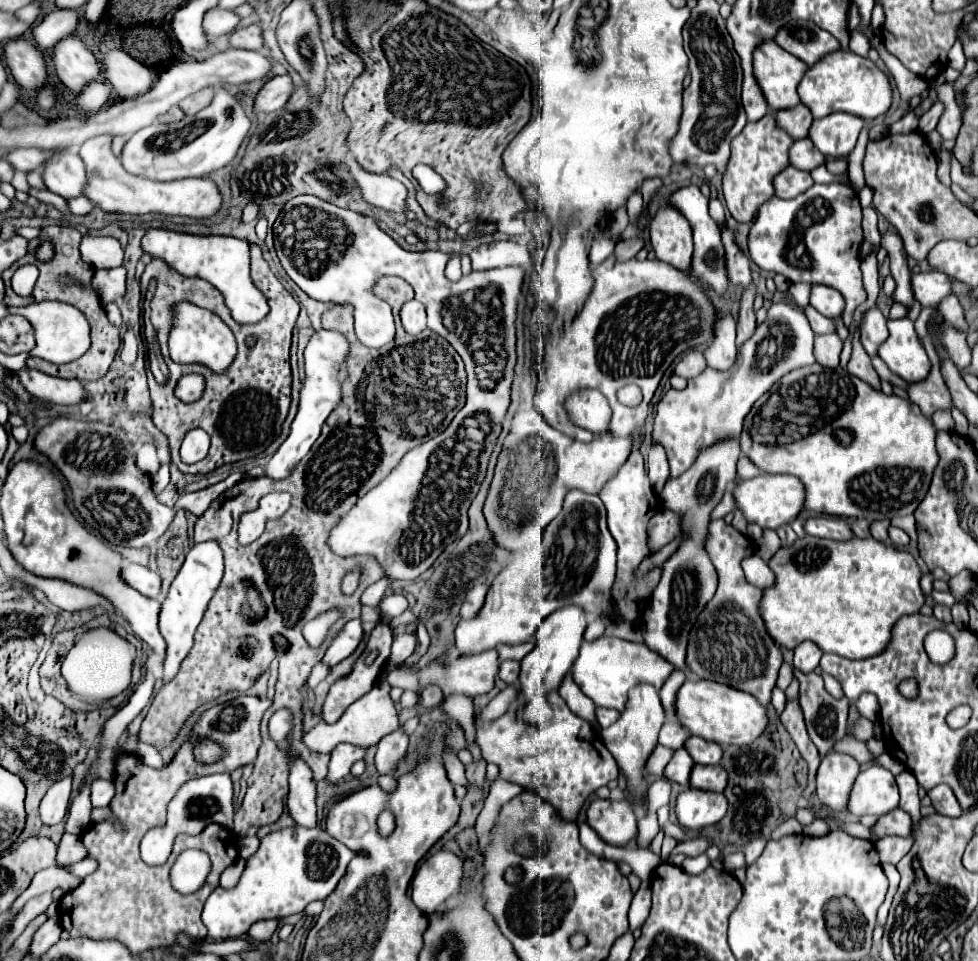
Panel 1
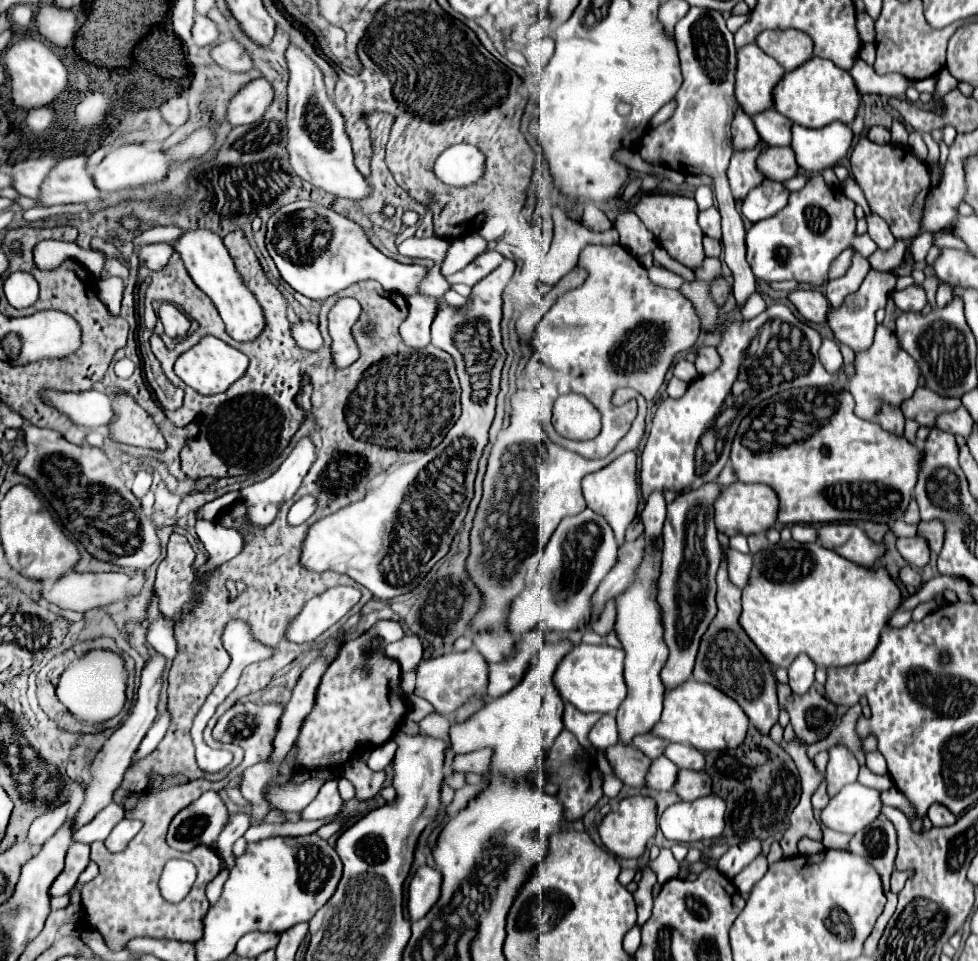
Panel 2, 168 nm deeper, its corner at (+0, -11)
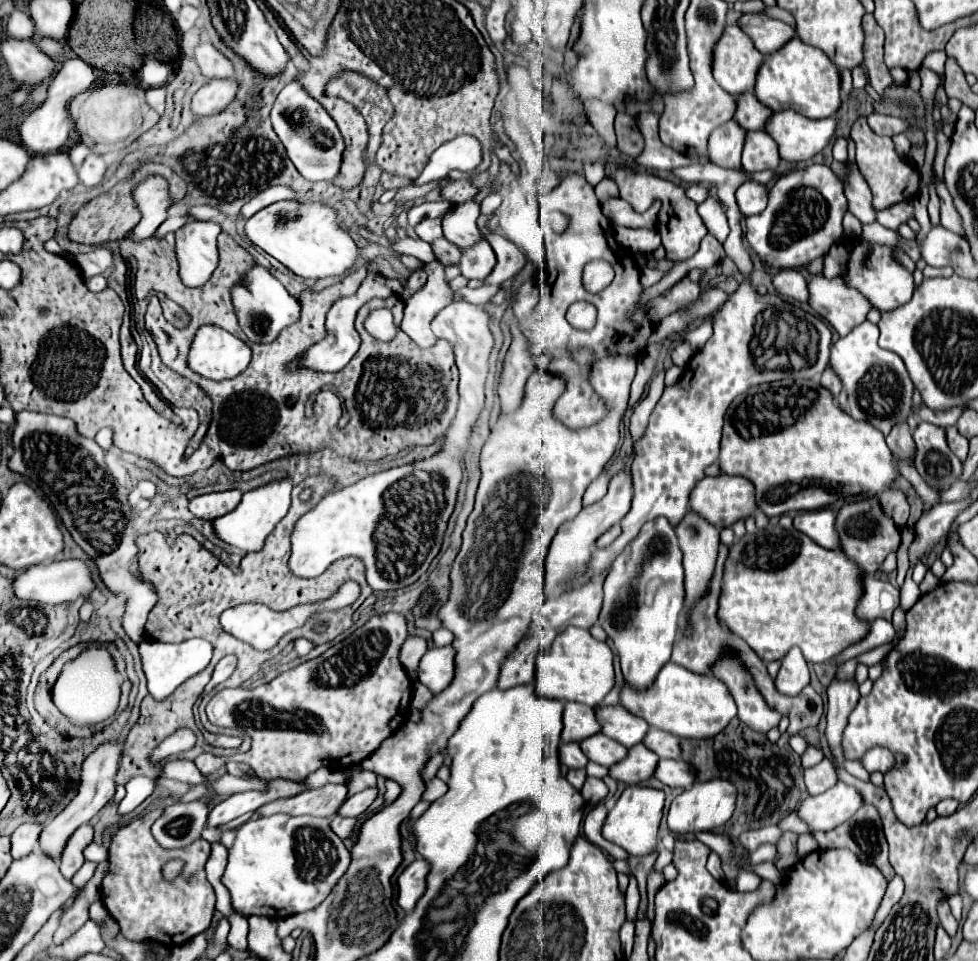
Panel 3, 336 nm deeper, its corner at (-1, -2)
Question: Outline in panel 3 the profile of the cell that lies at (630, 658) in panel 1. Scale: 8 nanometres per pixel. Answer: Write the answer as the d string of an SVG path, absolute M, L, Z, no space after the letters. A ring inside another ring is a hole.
M567 627L563 635L551 643L549 651L541 651L535 661L534 686L537 695L557 701L577 701L597 707L615 685L613 651L607 643L597 641L587 629Z

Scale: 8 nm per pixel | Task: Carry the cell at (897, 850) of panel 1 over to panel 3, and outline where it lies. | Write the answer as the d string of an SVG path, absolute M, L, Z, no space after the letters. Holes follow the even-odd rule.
M895 875L895 877L889 881L887 893L885 893L885 897L883 897L883 901L881 901L879 909L877 909L877 915L875 915L873 923L871 923L871 929L873 929L873 931L885 921L885 917L887 917L889 911L891 911L891 907L901 899L901 895L903 895L903 879L901 879L899 875Z

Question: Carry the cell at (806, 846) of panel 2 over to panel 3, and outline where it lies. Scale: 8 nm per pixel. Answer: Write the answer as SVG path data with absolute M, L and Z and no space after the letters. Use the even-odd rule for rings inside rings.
M863 805L845 825L827 833L813 833L813 837L819 841L821 849L845 847L863 863L877 865L887 881L895 875L887 859L887 841L883 835L881 817L873 805Z

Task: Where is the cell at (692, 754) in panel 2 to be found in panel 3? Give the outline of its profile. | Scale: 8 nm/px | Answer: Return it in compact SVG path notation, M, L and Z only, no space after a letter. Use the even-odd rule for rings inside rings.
M651 727L651 729L647 731L643 745L645 745L647 749L651 749L653 753L657 753L661 759L679 759L679 757L681 757L679 737L667 733L667 731L655 729L655 727Z

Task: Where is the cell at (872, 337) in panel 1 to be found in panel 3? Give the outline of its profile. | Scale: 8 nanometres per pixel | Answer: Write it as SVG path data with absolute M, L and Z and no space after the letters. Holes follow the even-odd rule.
M815 275L809 279L809 307L845 337L865 321L871 303L859 291L849 289L841 277L825 279L823 275Z

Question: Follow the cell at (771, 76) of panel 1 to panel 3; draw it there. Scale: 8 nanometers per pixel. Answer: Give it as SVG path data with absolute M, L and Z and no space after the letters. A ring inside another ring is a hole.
M727 25L721 33L721 41L717 41L717 49L713 49L713 77L727 93L741 95L753 89L761 61L763 55L753 47L753 41L737 25Z

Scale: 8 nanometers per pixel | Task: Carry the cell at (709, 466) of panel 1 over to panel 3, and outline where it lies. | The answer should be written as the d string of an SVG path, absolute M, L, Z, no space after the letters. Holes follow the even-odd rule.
M689 511L685 519L675 527L675 533L679 537L679 547L683 551L683 567L685 567L685 611L695 603L709 585L709 579L715 569L715 559L717 559L717 547L719 547L719 529L701 519L697 513Z

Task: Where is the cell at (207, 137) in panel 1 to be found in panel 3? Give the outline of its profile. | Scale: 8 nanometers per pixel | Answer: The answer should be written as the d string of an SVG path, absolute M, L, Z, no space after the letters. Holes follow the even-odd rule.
M89 155L81 167L77 169L77 175L79 175L79 183L85 185L85 187L93 187L93 185L99 185L103 181L103 175L105 175L105 159L101 155Z

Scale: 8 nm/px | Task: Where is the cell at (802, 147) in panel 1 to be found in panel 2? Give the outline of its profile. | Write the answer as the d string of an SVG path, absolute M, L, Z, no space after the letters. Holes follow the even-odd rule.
M768 146L758 158L758 166L766 178L778 182L794 178L800 170L800 166L796 164L796 154L792 154L790 146L782 146L782 148Z

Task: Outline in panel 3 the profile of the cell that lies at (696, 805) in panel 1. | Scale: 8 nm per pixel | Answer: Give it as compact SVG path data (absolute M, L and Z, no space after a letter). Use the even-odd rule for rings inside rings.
M711 779L705 783L695 783L691 789L685 789L681 795L673 799L667 825L673 833L679 833L679 835L697 833L697 831L713 831L731 819L735 801L737 801L737 789L727 779Z

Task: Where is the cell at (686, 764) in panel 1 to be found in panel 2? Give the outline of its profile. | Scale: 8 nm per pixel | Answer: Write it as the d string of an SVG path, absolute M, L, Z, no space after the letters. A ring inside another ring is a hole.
M660 756L652 760L646 786L652 790L674 790L676 772L678 772L676 764L672 764L672 760L668 760L666 756Z

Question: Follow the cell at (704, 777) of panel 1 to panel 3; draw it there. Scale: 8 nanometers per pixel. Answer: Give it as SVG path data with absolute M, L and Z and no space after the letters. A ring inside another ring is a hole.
M675 759L659 761L655 777L667 787L689 787L695 781L691 767L685 761L675 761Z

